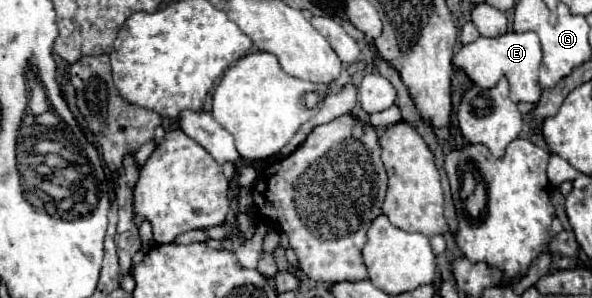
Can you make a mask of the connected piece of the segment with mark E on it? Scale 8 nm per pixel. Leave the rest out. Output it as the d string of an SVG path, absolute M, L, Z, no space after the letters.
M504 33L502 37L480 37L474 43L462 45L462 49L454 55L454 67L466 73L478 87L492 89L500 77L506 77L510 83L510 99L514 103L538 103L542 89L538 85L540 71L540 41L536 33Z

